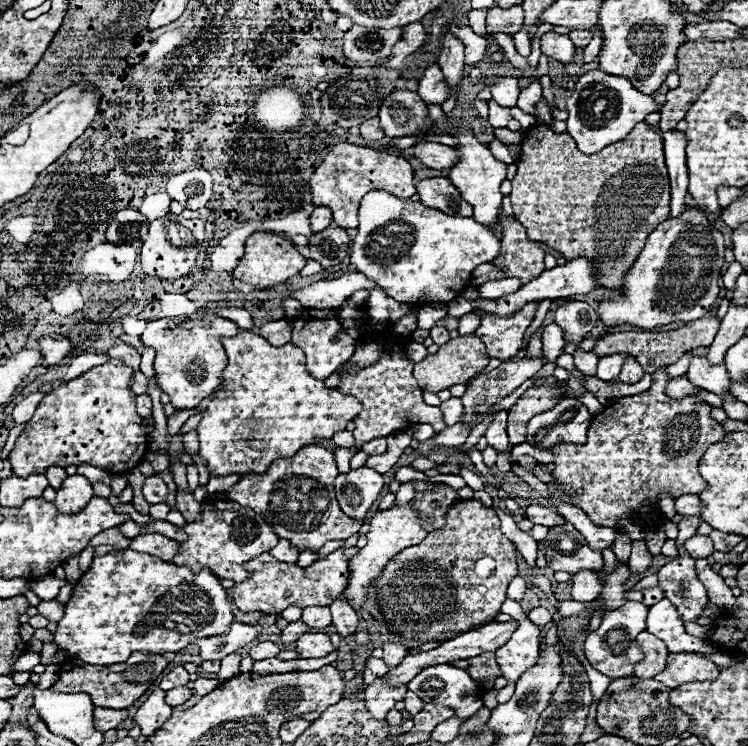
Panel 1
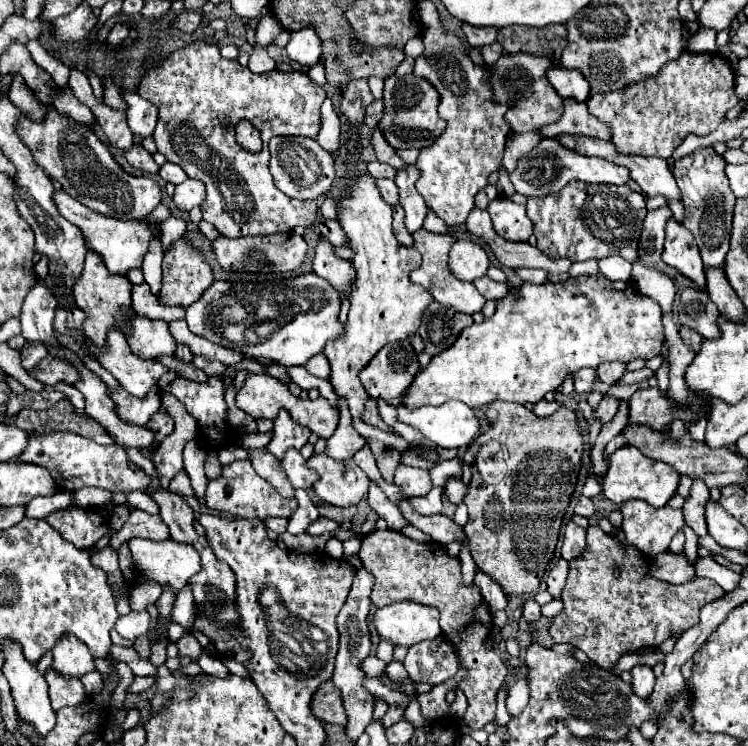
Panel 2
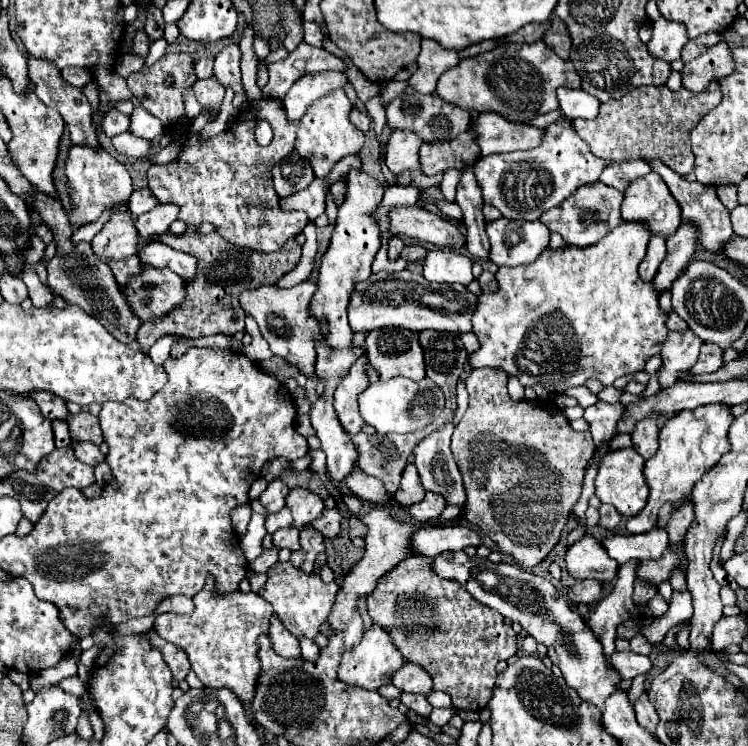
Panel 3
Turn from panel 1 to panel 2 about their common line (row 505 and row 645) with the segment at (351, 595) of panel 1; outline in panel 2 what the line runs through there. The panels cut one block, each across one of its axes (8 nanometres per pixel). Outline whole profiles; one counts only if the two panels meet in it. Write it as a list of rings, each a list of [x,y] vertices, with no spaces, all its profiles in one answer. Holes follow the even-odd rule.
[[[402,600],[376,610],[374,626],[382,638],[392,644],[414,646],[422,640],[442,634],[438,626],[440,612],[426,604],[414,604],[414,600]]]

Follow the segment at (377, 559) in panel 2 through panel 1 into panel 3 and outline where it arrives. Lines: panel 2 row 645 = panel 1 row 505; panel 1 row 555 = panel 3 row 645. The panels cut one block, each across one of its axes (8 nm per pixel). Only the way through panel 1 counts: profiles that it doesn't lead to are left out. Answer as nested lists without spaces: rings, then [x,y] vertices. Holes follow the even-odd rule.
[[[408,556],[388,574],[384,574],[366,598],[368,614],[376,624],[384,626],[390,632],[394,644],[398,644],[398,650],[402,652],[402,656],[406,656],[408,662],[418,662],[430,672],[434,680],[434,690],[448,692],[456,710],[484,710],[492,698],[494,684],[498,678],[496,664],[500,660],[508,660],[518,652],[518,636],[512,626],[506,624],[502,614],[474,600],[470,592],[466,592],[466,588],[462,588],[462,584],[458,584],[456,580],[440,578],[432,570],[430,562],[432,558],[428,556]]]

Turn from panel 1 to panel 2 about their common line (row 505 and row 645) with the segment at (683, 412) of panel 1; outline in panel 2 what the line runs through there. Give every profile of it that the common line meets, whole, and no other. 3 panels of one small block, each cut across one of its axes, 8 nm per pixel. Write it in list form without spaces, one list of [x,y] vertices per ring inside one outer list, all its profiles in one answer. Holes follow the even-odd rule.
[[[598,526],[586,530],[586,542],[584,552],[570,560],[570,574],[562,590],[564,610],[552,618],[548,634],[554,644],[564,642],[580,648],[604,670],[612,670],[626,652],[658,648],[670,636],[680,638],[682,632],[698,624],[702,606],[724,596],[724,590],[714,580],[700,576],[682,586],[646,576],[648,558],[638,548],[620,544]]]

